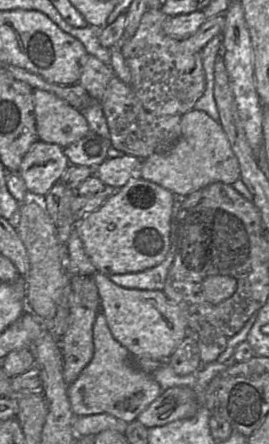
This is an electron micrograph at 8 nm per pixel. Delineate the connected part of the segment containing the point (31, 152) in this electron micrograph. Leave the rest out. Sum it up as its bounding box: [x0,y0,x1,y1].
[19,140,70,200]

